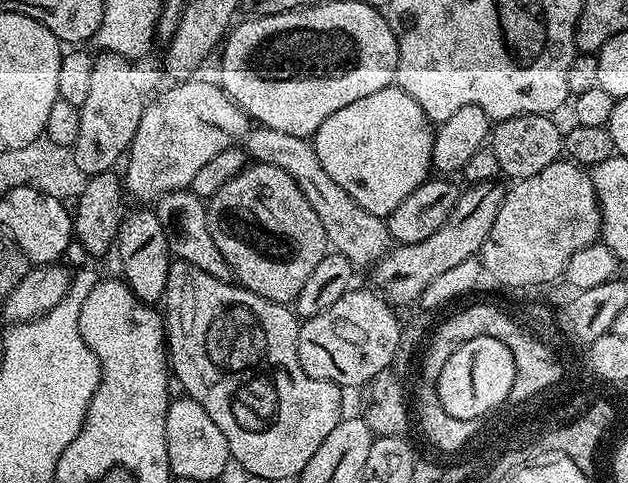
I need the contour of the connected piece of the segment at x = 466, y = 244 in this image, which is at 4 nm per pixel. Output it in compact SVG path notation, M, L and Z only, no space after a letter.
M473 183L465 187L450 218L446 218L446 222L442 222L442 226L438 226L438 230L430 234L430 238L422 238L422 242L393 247L387 255L377 260L374 265L376 273L372 276L373 282L377 285L373 285L389 304L415 305L426 290L426 286L430 286L430 282L434 282L438 274L451 270L452 267L458 266L458 262L466 262L466 258L479 253L490 234L490 226L494 226L494 218L498 218L498 210L506 199L505 189L503 187L500 189L497 184Z

